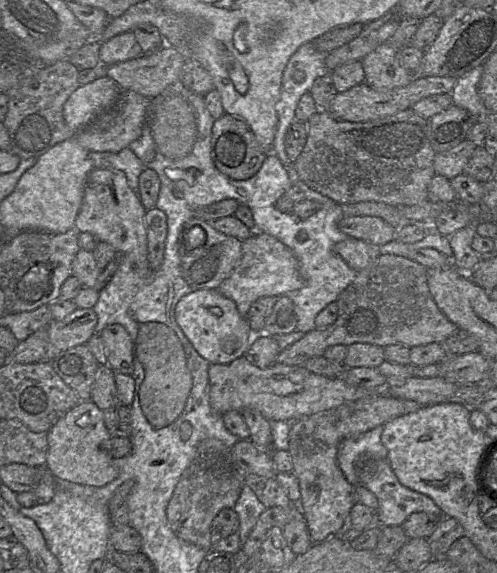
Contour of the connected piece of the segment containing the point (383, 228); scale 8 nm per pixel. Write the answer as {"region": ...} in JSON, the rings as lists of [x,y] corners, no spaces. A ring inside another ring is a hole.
{"region":[[[345,216],[339,222],[341,232],[378,246],[385,245],[397,237],[397,229],[375,216]]]}

